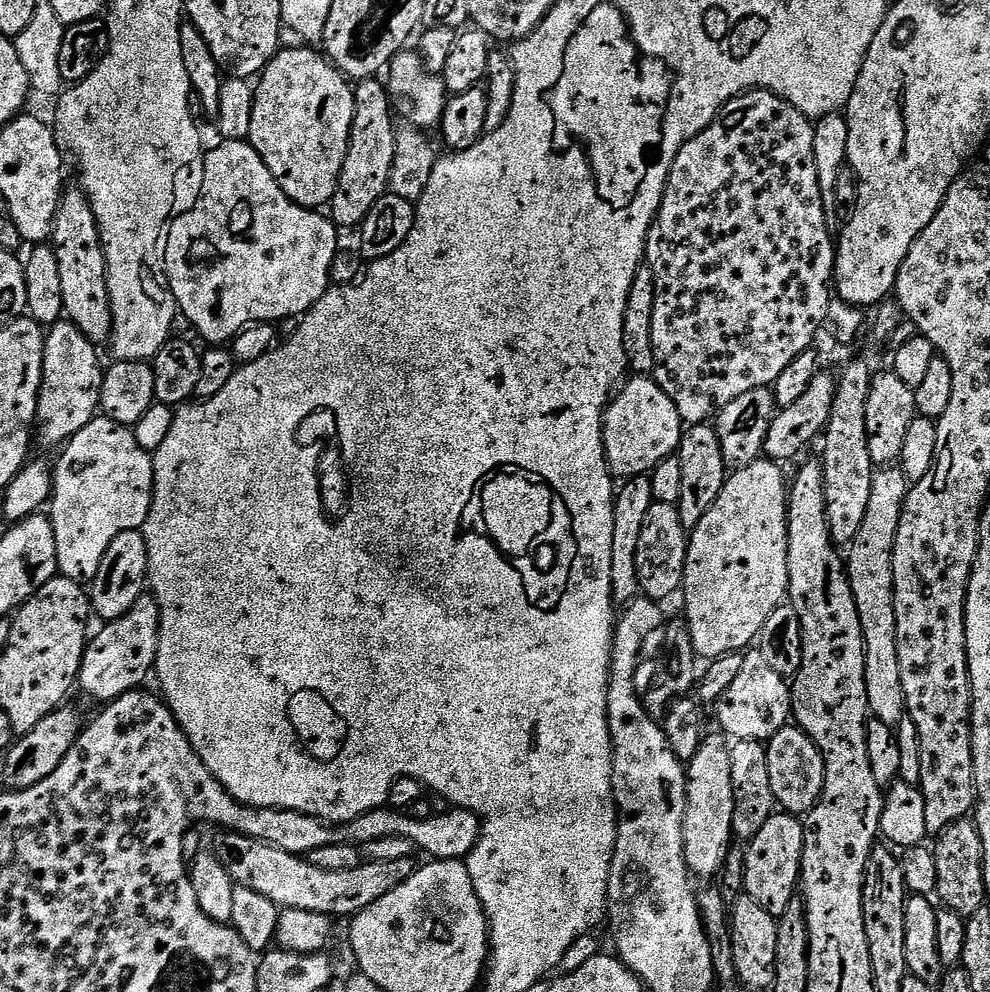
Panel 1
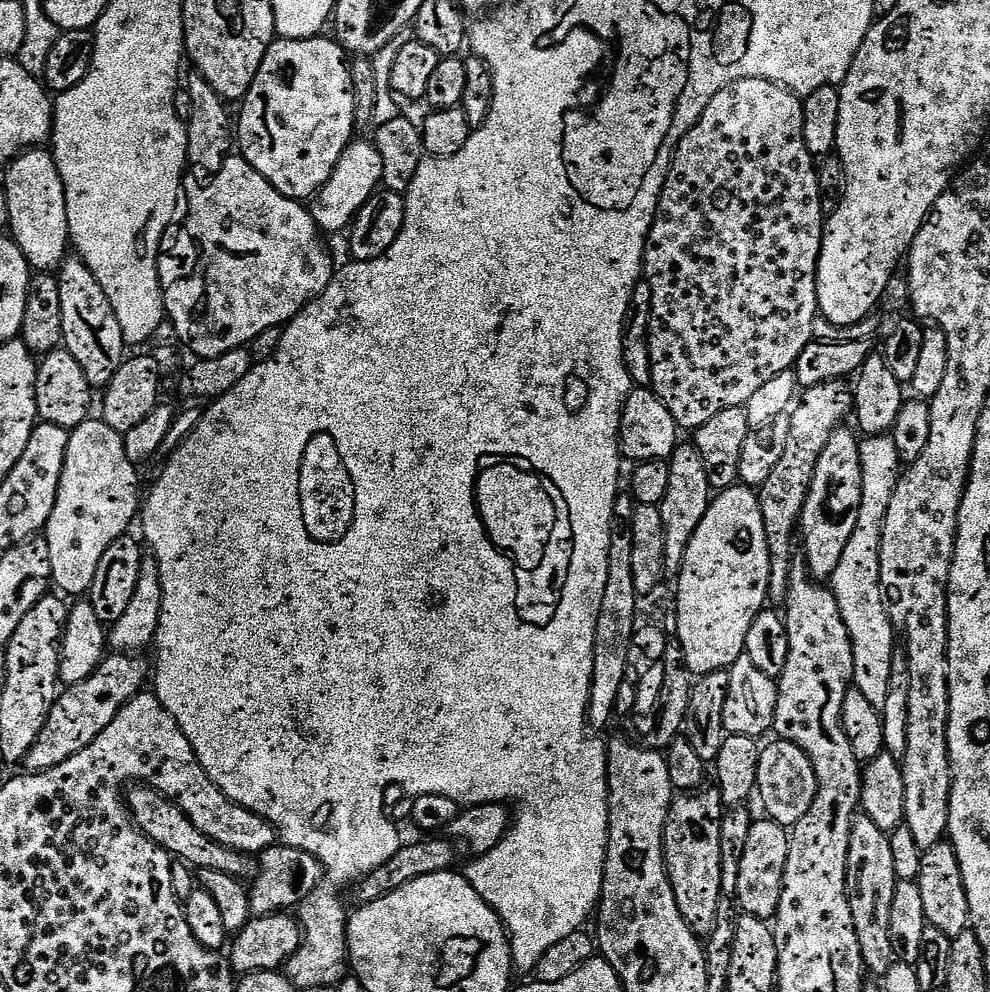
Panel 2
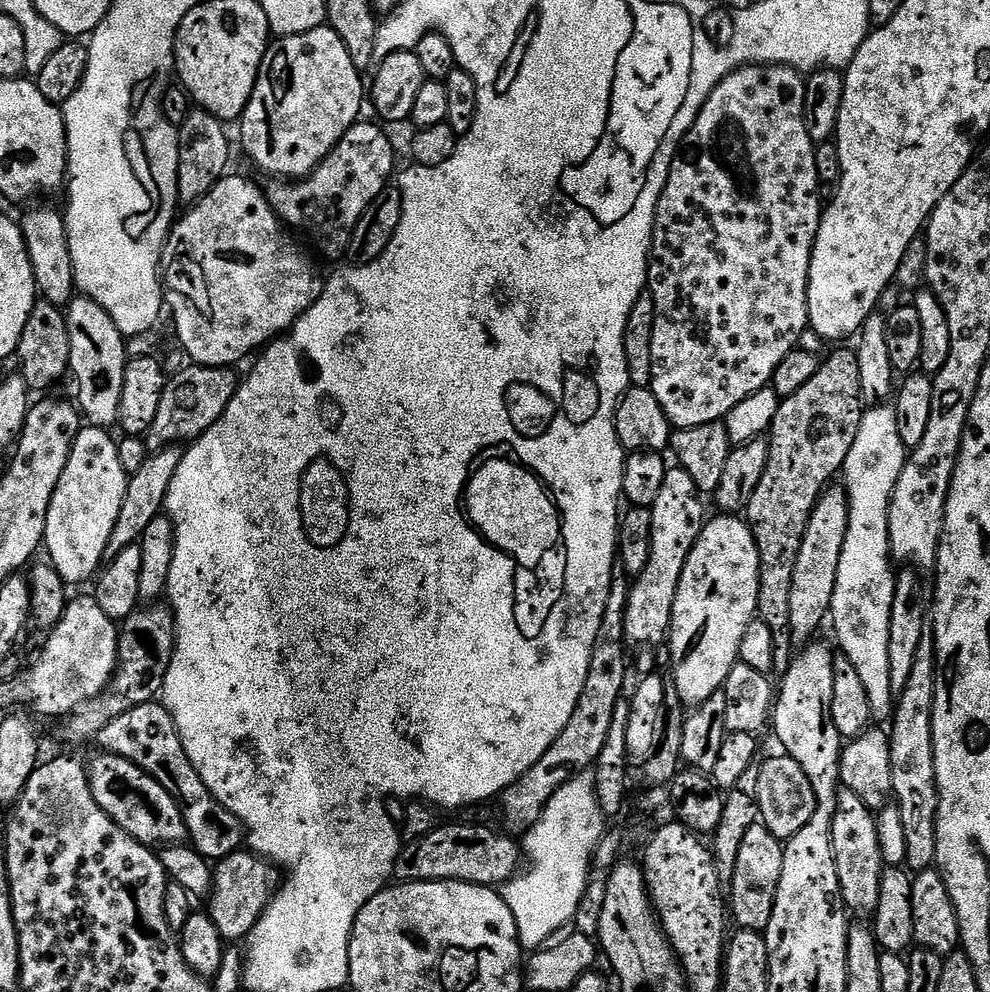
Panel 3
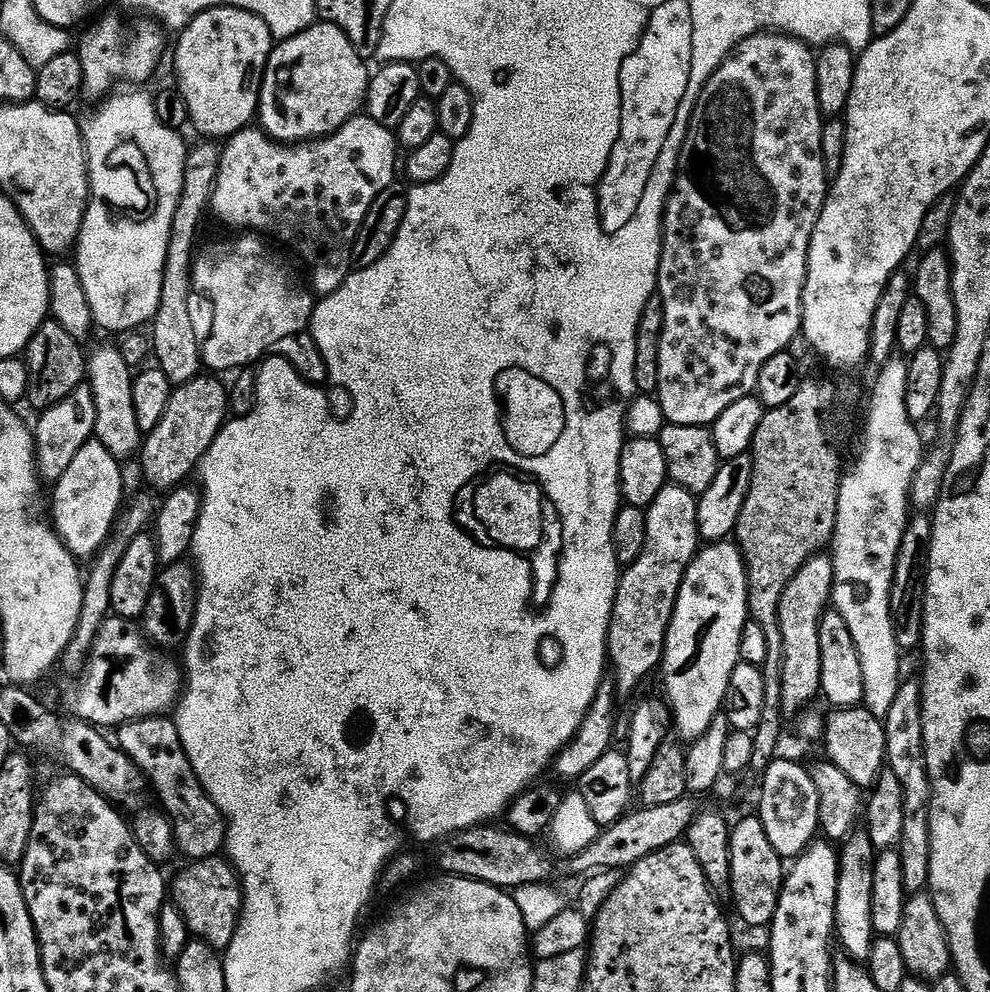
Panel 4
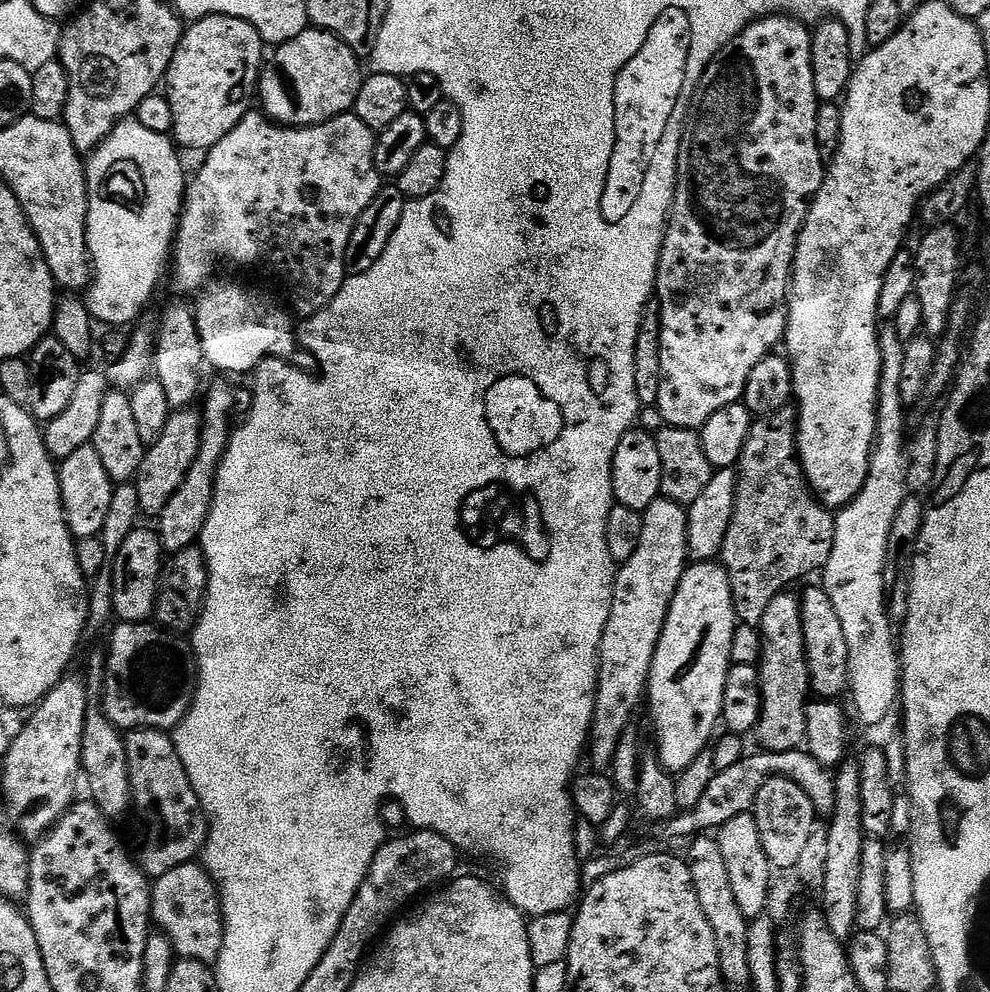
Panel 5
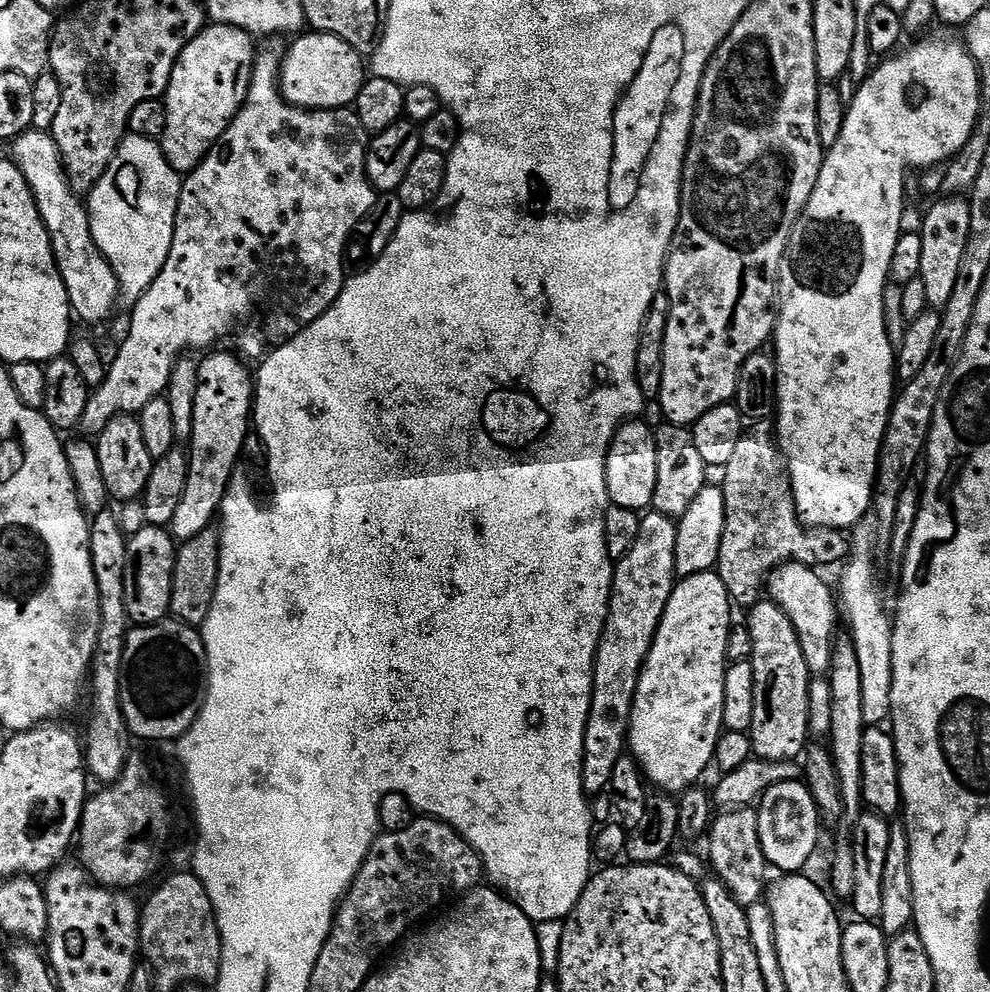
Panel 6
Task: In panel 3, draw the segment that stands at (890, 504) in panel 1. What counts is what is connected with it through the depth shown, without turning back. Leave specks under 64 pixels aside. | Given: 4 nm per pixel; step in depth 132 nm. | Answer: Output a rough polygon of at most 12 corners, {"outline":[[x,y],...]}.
{"outline":[[872,406],[846,454],[850,522],[830,625],[891,721],[888,511],[906,449]]}

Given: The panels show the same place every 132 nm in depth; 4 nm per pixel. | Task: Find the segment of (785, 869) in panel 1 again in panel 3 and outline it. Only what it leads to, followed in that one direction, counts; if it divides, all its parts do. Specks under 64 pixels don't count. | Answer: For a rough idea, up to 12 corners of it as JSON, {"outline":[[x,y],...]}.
{"outline":[[763,822],[746,831],[730,916],[763,933],[782,878],[784,844]]}

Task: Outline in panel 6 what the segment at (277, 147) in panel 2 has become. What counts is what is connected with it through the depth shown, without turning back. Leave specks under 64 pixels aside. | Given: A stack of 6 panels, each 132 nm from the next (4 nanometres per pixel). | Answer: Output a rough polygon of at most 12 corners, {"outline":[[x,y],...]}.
{"outline":[[309,31],[283,53],[280,86],[295,108],[355,105],[365,57]]}

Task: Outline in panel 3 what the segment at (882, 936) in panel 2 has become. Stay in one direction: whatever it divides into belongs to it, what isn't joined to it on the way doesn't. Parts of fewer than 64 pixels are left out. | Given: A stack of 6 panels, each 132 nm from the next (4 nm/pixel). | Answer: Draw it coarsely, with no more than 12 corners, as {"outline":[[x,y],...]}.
{"outline":[[837,793],[831,832],[841,900],[851,913],[881,905],[886,867],[875,815]]}

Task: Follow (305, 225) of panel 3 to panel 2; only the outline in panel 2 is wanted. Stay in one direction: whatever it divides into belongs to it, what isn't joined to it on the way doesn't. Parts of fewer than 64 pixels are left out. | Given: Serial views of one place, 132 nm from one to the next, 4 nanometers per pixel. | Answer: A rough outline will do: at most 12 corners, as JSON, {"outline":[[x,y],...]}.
{"outline":[[353,139],[310,211],[321,233],[355,221],[383,181],[382,154]]}

